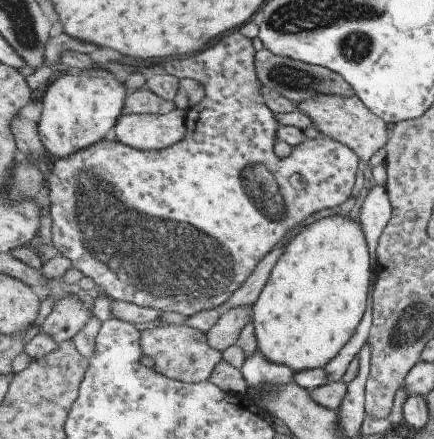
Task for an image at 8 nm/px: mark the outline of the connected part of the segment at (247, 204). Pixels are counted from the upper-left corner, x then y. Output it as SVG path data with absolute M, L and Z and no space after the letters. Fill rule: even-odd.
M236 30L222 38L216 44L208 45L196 54L184 56L184 58L172 58L163 65L163 71L181 79L196 79L205 86L204 100L193 106L187 112L187 135L175 145L159 151L143 151L111 136L92 146L87 146L81 151L70 156L52 161L49 168L49 214L52 218L52 248L56 248L59 254L67 256L74 267L85 276L90 277L100 289L107 292L113 300L128 301L141 307L152 307L163 312L179 312L180 316L196 316L196 312L204 312L204 309L219 309L237 289L252 276L258 263L270 250L298 224L302 224L310 214L324 210L324 208L338 208L342 202L346 202L354 190L360 157L348 145L342 144L333 138L321 135L315 139L306 139L302 144L292 148L289 156L278 158L274 152L274 144L278 141L277 132L279 121L276 113L267 105L267 99L262 98L262 90L255 63L256 50L254 42L241 30Z

